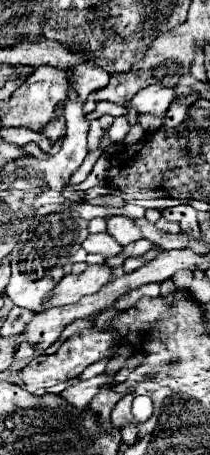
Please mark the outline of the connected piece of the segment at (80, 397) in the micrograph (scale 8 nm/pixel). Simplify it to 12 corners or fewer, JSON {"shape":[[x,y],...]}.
{"shape":[[103,374],[69,386],[61,396],[73,406],[89,406],[111,374]]}

